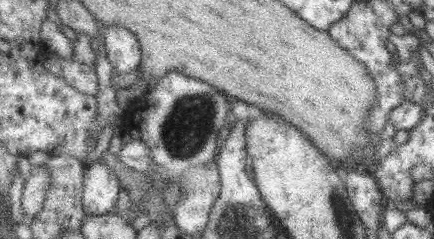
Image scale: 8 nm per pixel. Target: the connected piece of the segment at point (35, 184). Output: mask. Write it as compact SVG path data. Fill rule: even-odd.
M43 166L35 167L32 175L26 179L22 190L21 207L24 213L24 223L30 223L44 210L44 203L50 190L49 169Z

